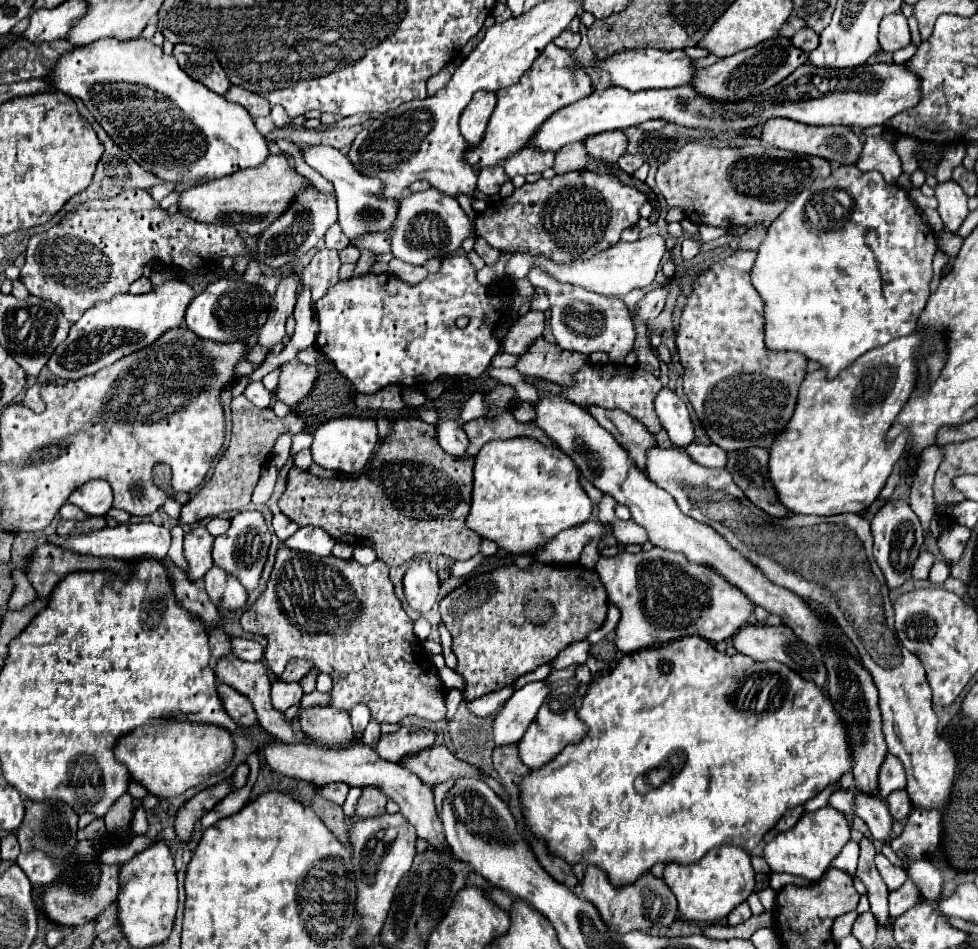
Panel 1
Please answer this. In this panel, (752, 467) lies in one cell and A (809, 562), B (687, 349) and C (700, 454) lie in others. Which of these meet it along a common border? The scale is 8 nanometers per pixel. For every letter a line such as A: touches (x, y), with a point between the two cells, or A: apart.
A: touches (751, 501)
B: touches (748, 448)
C: touches (727, 460)

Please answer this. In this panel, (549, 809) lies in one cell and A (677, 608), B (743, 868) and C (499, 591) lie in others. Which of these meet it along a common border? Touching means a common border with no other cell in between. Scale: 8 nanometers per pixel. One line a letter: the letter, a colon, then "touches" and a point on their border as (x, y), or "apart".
A: touches (670, 642)
B: touches (708, 851)
C: apart

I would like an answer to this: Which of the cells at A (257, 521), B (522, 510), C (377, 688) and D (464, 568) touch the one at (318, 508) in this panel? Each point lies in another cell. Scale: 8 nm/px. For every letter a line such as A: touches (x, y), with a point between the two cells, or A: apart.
A: apart
B: touches (471, 503)
C: touches (383, 561)
D: touches (468, 558)

